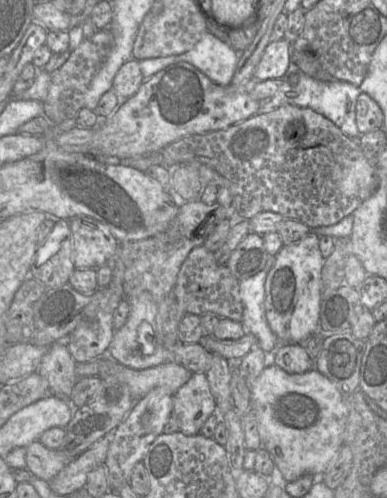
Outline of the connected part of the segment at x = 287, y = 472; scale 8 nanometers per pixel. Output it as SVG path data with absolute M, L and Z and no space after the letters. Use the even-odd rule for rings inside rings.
M269 363L250 384L250 408L254 409L261 445L271 455L284 480L292 482L305 474L320 477L343 445L343 432L348 415L344 395L336 385L314 368L301 374L290 374Z

